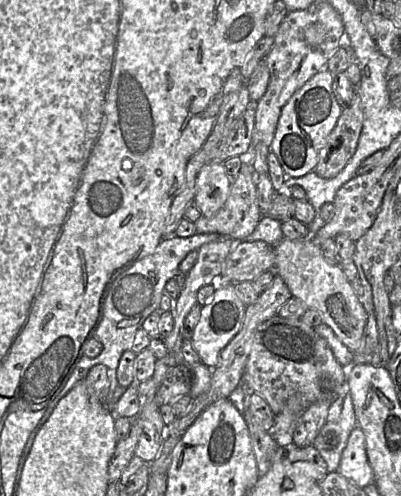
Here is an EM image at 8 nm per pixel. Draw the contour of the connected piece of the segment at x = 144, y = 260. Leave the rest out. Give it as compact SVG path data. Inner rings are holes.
M196 233L190 237L178 237L176 235L164 237L152 254L142 257L129 265L114 278L114 281L103 292L101 319L94 330L94 336L91 336L91 338L95 337L102 343L103 349L97 357L92 358L92 364L100 362L100 364L107 367L109 390L106 406L112 414L115 407L114 402L112 402L112 395L119 385L117 368L121 356L125 351L131 350L136 332L142 328L146 318L154 311L160 312L160 301L164 295L164 287L167 281L175 278L179 272L180 263L188 253L198 250L206 243L220 239L222 239L220 235L213 233Z

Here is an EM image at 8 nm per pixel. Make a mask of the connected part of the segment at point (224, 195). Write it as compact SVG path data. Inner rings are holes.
M212 161L200 169L194 200L203 216L211 217L222 208L231 191L231 180L221 162Z

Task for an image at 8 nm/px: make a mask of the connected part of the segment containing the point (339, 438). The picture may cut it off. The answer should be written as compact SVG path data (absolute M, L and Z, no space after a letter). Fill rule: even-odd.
M351 394L343 397L343 409L335 422L327 422L316 436L312 446L320 453L327 464L329 473L336 472L349 436L358 426Z

